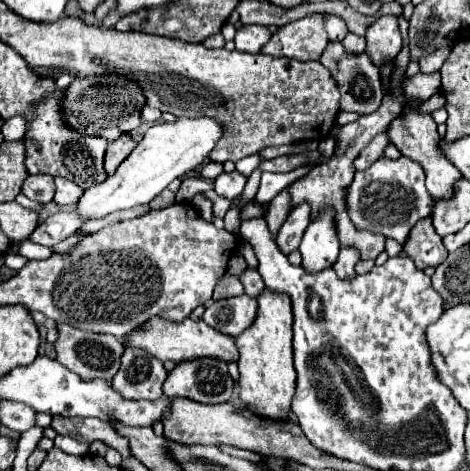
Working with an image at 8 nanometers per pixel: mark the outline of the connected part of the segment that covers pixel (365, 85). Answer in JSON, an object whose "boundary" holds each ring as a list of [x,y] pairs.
{"boundary":[[[329,41],[323,51],[323,59],[319,63],[323,67],[327,67],[333,75],[333,79],[337,81],[337,87],[341,93],[341,111],[355,111],[355,113],[367,115],[379,107],[385,93],[383,93],[379,71],[375,69],[375,65],[371,63],[367,53],[347,53],[341,43]]]}

